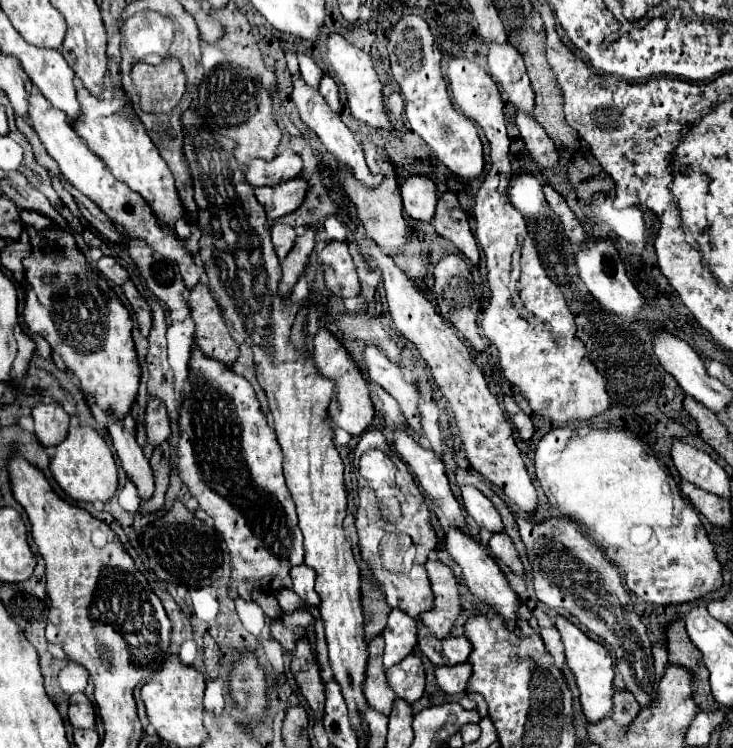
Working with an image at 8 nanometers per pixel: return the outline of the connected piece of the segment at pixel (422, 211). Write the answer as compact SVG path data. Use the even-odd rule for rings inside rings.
M409 177L401 185L403 209L409 217L419 221L431 221L437 203L437 187L427 177Z

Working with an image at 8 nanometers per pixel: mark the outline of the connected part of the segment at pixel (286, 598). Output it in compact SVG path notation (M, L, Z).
M281 589L281 591L277 591L275 595L283 611L294 611L295 609L304 609L313 614L313 617L315 619L321 619L321 615L319 613L318 608L313 609L312 607L307 607L307 605L305 605L303 601L299 599L299 596L293 590Z

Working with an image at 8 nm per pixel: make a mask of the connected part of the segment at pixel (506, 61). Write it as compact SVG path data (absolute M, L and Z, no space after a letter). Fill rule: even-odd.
M489 45L489 73L515 111L533 115L533 89L521 53L513 45Z

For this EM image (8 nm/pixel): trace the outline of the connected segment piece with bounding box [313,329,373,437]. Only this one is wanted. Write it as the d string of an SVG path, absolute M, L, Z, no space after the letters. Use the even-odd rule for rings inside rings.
M319 329L319 333L313 337L313 363L321 377L335 383L335 393L327 407L331 423L341 427L349 435L359 437L373 419L373 403L369 399L369 387L367 387L365 379L361 377L359 369L355 367L355 363L349 359L341 341L337 341L327 329Z

